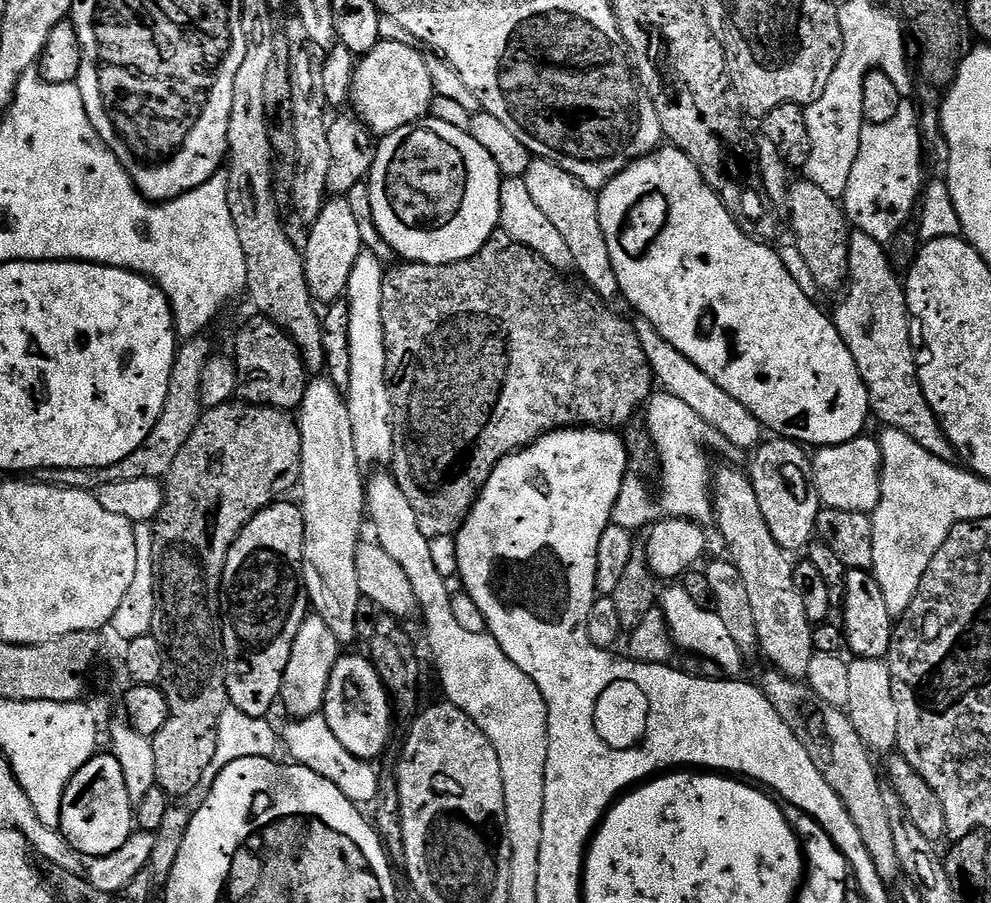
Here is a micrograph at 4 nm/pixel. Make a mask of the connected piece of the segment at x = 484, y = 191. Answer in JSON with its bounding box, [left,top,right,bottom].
[366,118,502,264]

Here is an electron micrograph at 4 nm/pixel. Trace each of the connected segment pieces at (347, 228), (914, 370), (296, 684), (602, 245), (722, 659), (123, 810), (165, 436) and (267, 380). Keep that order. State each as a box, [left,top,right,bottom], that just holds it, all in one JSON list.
[[302,198,362,301],[834,230,957,462],[279,614,342,720],[523,158,620,302],[658,586,746,678],[59,754,134,858],[34,335,214,493],[234,314,310,413]]

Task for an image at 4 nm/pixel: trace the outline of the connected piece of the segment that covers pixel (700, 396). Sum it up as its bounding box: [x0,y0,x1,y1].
[635,319,762,450]

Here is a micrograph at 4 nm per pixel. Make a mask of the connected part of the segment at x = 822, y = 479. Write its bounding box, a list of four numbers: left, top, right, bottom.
[812,434,882,512]

